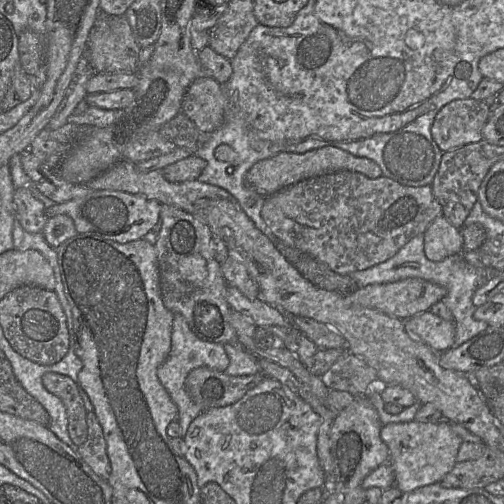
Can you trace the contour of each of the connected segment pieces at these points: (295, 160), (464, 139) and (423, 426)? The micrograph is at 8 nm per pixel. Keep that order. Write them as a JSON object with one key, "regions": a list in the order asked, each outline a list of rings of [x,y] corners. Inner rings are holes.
{"regions":[[[[325,146],[305,153],[281,152],[260,160],[246,173],[245,185],[259,195],[269,197],[300,181],[339,171],[359,172],[371,179],[382,176],[381,168],[373,160],[355,156],[335,146]]],[[[454,100],[437,113],[431,127],[432,138],[442,152],[479,142],[491,114],[491,105],[485,100]]],[[[445,419],[436,423],[421,423],[415,420],[389,423],[381,427],[380,436],[390,452],[389,463],[395,475],[395,486],[405,494],[439,483],[455,466],[462,442]]]]}

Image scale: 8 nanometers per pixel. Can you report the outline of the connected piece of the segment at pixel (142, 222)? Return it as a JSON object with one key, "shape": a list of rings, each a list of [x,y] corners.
{"shape":[[[92,190],[84,197],[53,203],[45,209],[45,212],[48,218],[59,214],[71,217],[79,234],[95,233],[108,240],[125,244],[143,239],[154,228],[160,218],[161,205],[156,200],[128,192]]]}

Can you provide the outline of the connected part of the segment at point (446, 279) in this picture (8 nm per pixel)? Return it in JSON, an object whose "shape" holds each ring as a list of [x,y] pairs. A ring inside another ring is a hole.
{"shape":[[[423,234],[410,239],[394,256],[370,268],[348,274],[359,286],[396,282],[407,278],[420,278],[446,288],[443,303],[454,316],[455,336],[453,347],[458,347],[485,330],[489,325],[473,317],[476,307],[472,299],[476,289],[489,279],[486,268],[478,268],[464,259],[463,254],[452,255],[442,261],[429,260],[424,252]]]}

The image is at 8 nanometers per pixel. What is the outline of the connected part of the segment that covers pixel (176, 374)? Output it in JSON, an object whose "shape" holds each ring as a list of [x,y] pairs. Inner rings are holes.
{"shape":[[[174,314],[170,352],[165,362],[158,368],[157,377],[177,406],[180,438],[183,439],[185,437],[191,422],[202,412],[201,408],[192,401],[185,389],[187,375],[190,371],[199,367],[207,367],[218,372],[224,372],[228,365],[229,357],[222,344],[201,340],[192,332],[182,315]]]}

